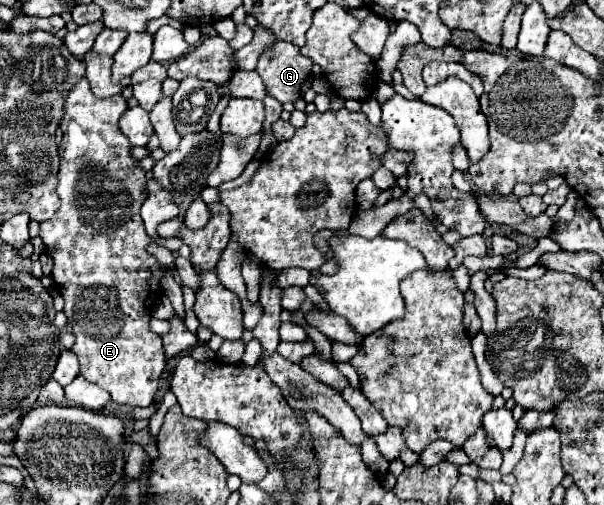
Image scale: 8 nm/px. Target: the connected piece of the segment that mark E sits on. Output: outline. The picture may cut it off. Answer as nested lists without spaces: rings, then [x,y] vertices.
[[[82,78],[68,92],[64,118],[60,124],[64,138],[60,144],[60,172],[56,190],[62,206],[50,220],[40,224],[40,238],[46,244],[48,256],[54,260],[52,280],[66,302],[64,314],[76,336],[72,352],[76,352],[80,360],[80,374],[110,392],[112,400],[118,404],[150,406],[158,392],[158,378],[166,368],[162,338],[150,330],[150,310],[156,296],[162,294],[160,282],[164,276],[164,266],[146,250],[152,242],[140,218],[140,206],[146,200],[146,178],[144,170],[140,168],[140,160],[130,154],[130,142],[118,128],[118,120],[126,110],[128,104],[120,94],[96,98],[90,92],[86,78]]]

